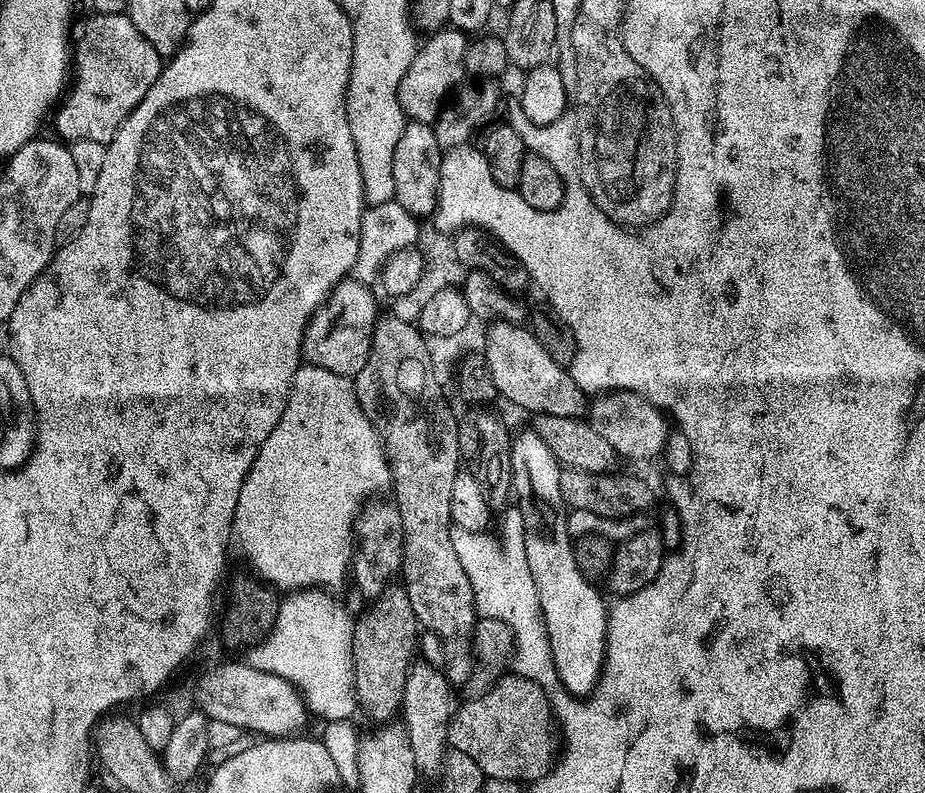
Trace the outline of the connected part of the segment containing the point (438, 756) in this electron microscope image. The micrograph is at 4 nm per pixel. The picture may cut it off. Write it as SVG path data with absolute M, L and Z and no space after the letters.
M424 662L413 663L408 669L408 677L406 678L406 690L404 691L404 703L402 705L402 727L408 733L408 741L410 742L410 750L414 754L414 762L416 763L416 771L421 777L435 777L437 773L443 769L444 757L449 751L448 743L448 724L452 720L454 711L454 703L452 704L453 687L448 683L448 677L444 675L437 667L429 666Z

